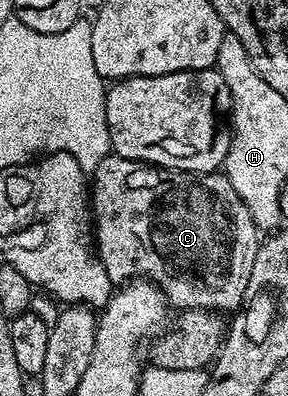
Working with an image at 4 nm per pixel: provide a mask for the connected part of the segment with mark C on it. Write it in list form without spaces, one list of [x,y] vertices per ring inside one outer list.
[[[117,155],[106,156],[99,166],[92,172],[92,225],[96,230],[96,252],[102,261],[104,271],[108,271],[108,279],[111,286],[121,287],[135,279],[153,281],[162,290],[163,297],[175,310],[209,309],[212,311],[212,303],[218,303],[218,296],[222,293],[222,275],[230,271],[250,269],[254,262],[254,251],[260,244],[260,231],[254,225],[252,215],[248,215],[248,209],[236,195],[236,187],[226,177],[225,172],[212,173],[183,173],[172,169],[160,169],[156,165],[143,165],[132,159],[124,159]]]

